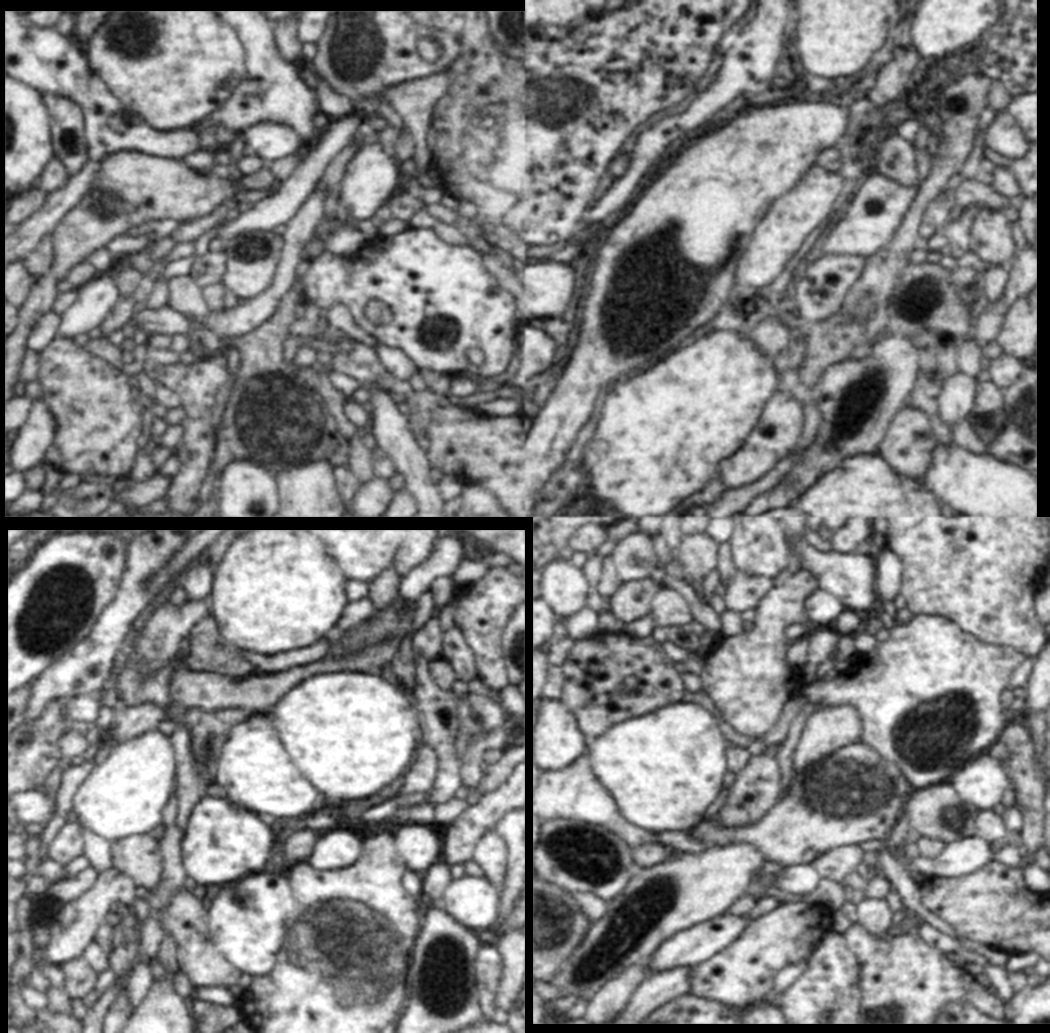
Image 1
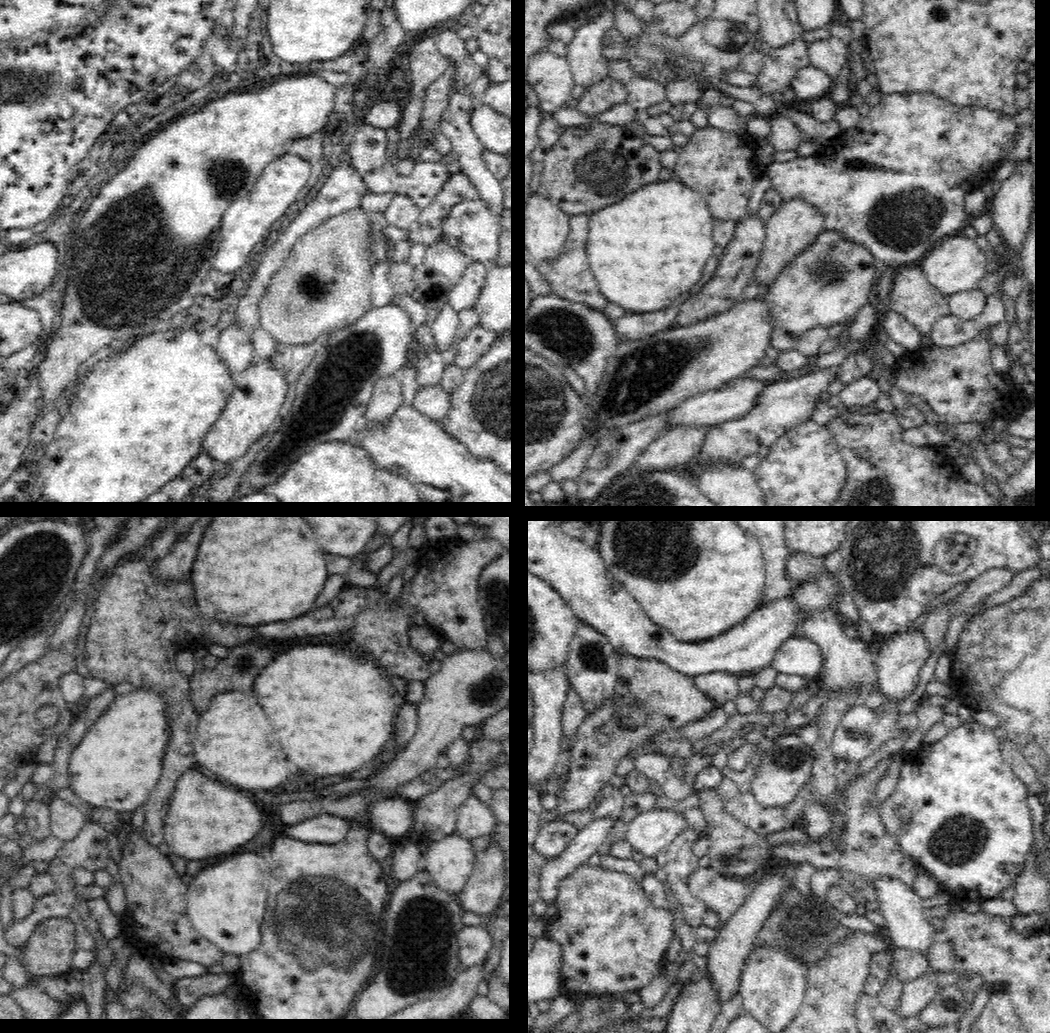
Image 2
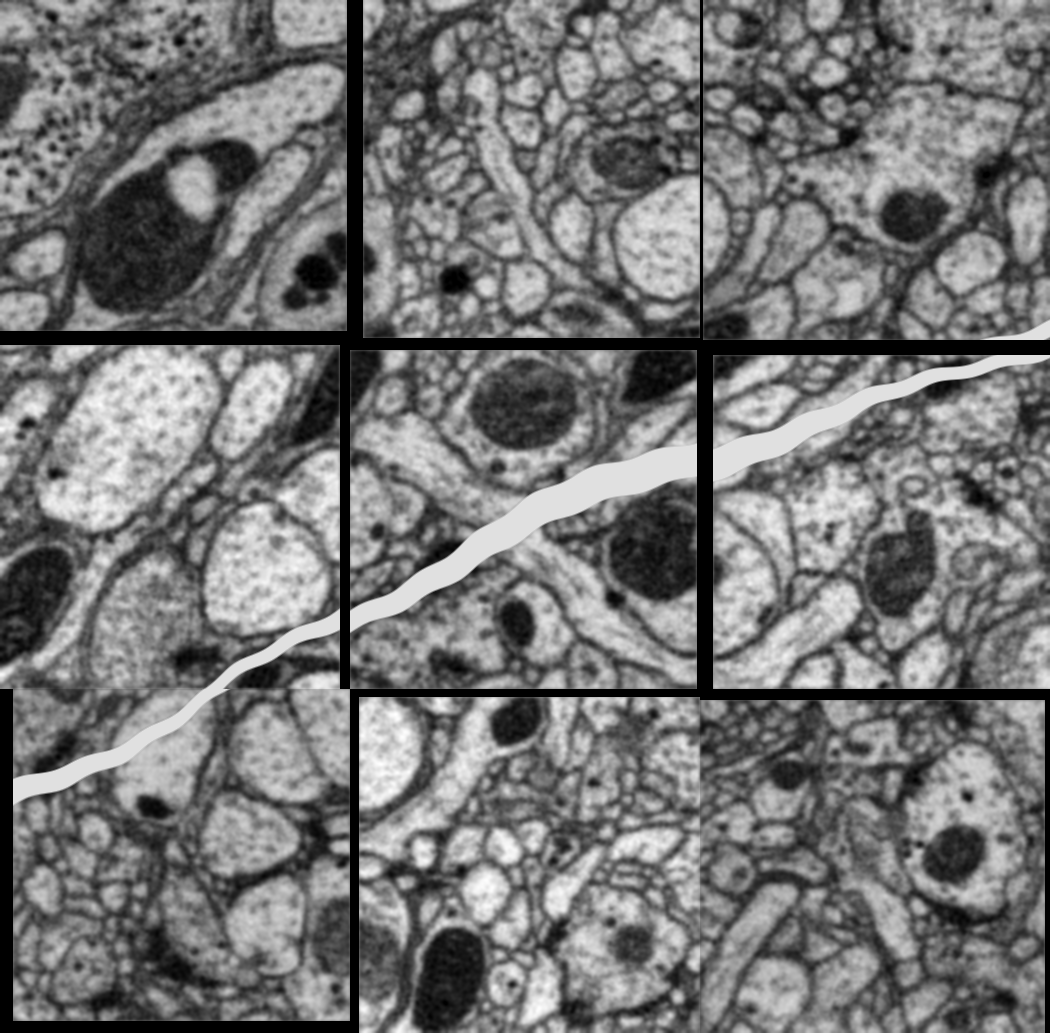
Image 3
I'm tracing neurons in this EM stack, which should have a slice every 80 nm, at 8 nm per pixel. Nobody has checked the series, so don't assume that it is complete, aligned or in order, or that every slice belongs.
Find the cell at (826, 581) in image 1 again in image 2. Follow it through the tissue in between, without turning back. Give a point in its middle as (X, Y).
(830, 55)

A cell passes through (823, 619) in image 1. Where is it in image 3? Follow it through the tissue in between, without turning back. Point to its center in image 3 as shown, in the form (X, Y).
(827, 73)

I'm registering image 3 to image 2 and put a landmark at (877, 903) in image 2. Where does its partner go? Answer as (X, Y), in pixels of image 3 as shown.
(874, 921)

